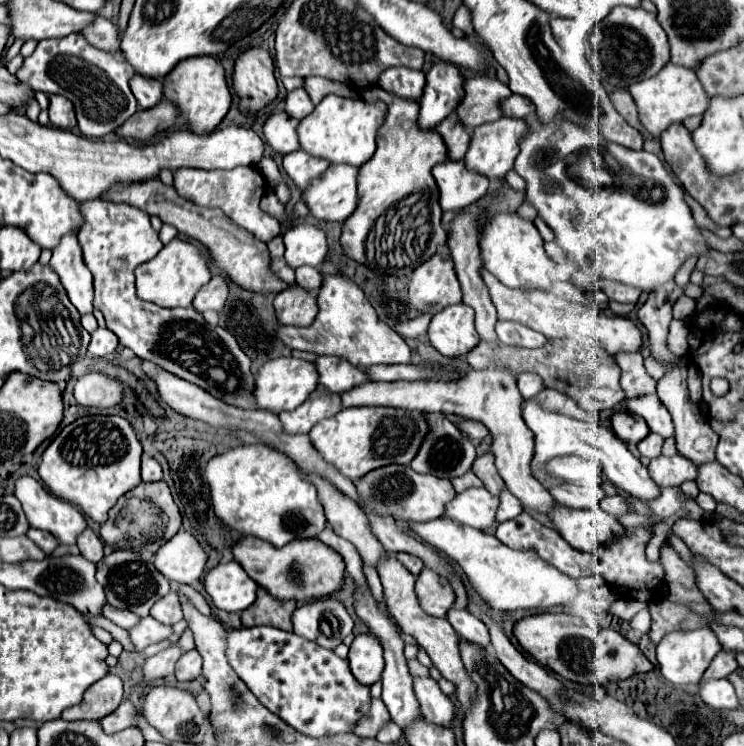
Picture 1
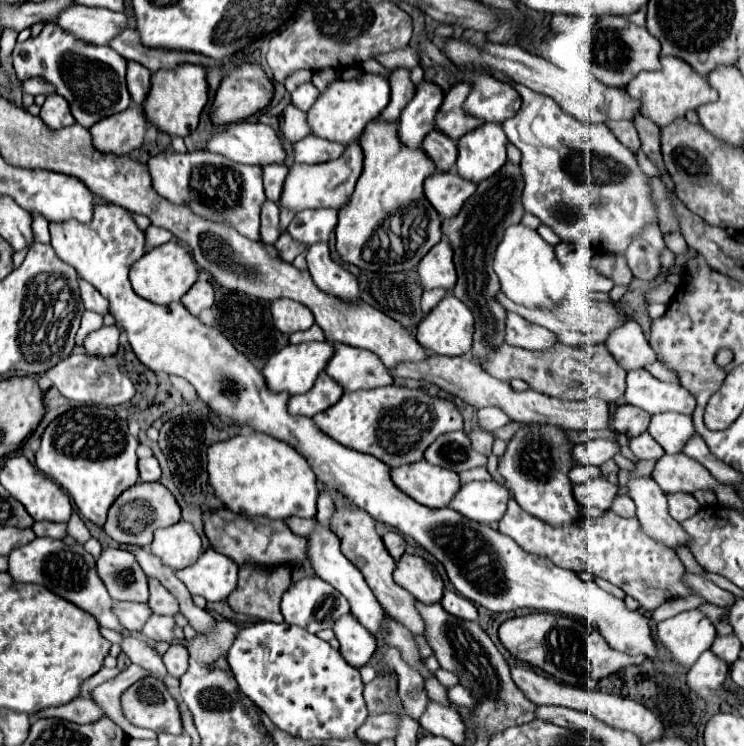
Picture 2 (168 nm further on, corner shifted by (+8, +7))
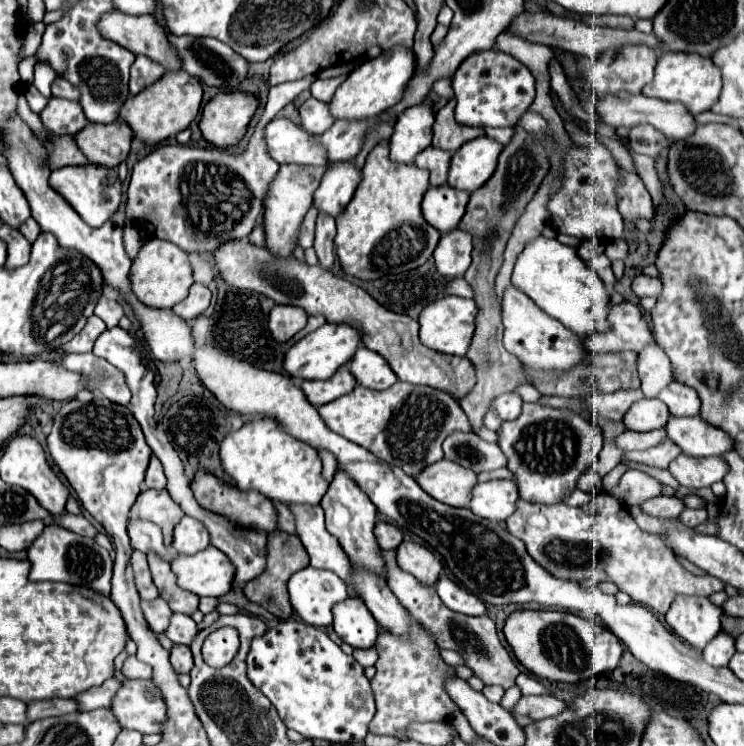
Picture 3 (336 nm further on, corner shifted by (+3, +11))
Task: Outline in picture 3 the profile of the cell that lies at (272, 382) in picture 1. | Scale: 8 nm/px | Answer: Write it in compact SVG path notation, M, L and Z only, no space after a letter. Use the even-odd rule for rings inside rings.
M326 322L312 334L304 336L300 342L296 342L284 356L284 368L294 376L294 378L304 378L304 380L326 380L330 378L340 366L348 364L356 350L362 344L362 336L356 328L350 324L330 324Z

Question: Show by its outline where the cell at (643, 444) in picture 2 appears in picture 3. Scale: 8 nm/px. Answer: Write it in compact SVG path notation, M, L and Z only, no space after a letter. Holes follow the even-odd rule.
M666 440L664 444L650 448L650 450L644 450L644 452L626 452L624 464L634 462L634 464L644 464L644 466L666 470L670 466L670 462L680 454L682 454L682 450L676 444L672 444L670 440Z

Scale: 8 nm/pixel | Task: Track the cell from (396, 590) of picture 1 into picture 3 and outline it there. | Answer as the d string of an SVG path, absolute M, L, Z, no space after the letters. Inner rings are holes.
M338 468L334 472L330 488L324 494L324 498L322 498L322 508L324 508L324 514L326 514L326 528L328 528L328 532L340 540L340 546L344 548L348 558L354 562L354 566L366 568L366 570L386 578L386 574L384 574L384 570L386 570L384 568L384 560L380 556L380 548L378 548L376 536L372 532L374 526L376 526L376 506L358 488L358 484L354 484L354 480L348 478L348 474L344 470Z

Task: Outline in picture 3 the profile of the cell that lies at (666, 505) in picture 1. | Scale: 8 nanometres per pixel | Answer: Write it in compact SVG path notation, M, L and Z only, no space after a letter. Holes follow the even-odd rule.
M686 508L682 514L680 514L680 522L684 524L684 526L690 526L690 528L694 528L694 526L698 526L698 524L704 524L708 520L708 512L702 508L702 510L690 510L690 508Z

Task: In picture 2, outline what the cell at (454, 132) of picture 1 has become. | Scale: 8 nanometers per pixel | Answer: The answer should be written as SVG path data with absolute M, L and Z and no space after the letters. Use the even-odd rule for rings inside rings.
M431 130L423 140L423 150L435 162L437 170L451 170L457 158L457 142L441 130Z

